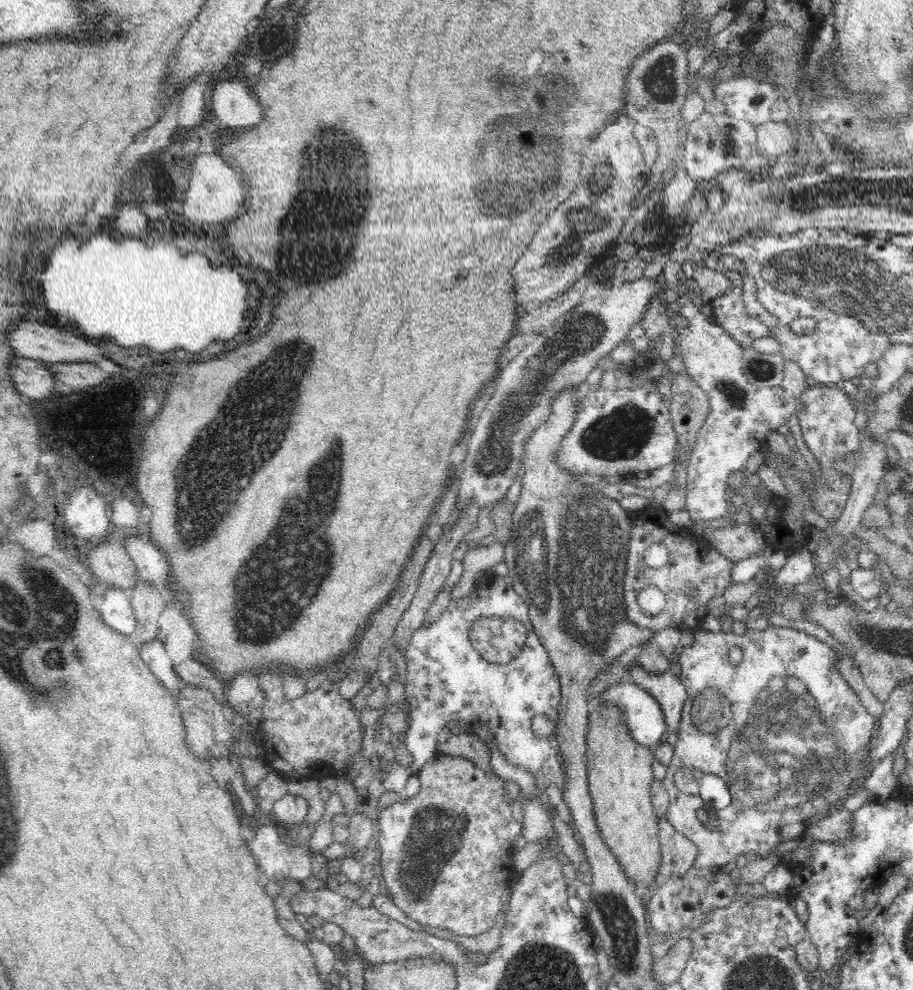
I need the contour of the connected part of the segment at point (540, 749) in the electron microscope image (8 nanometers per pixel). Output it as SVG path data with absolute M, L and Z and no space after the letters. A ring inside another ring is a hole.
M490 574L473 585L472 592L467 597L456 601L450 601L448 608L441 614L438 621L427 627L420 627L412 636L412 641L405 653L407 662L405 693L406 701L410 704L410 724L406 732L405 744L413 757L411 771L414 775L428 760L435 757L437 751L438 734L442 728L446 728L452 720L462 721L473 729L479 738L497 748L506 760L529 770L534 775L536 787L545 792L547 787L554 785L560 793L565 790L567 784L566 773L562 771L562 755L558 748L558 712L560 712L560 676L557 675L550 653L544 647L537 636L535 628L530 624L529 608L523 598L514 590L513 580L509 575L504 577ZM482 617L514 618L525 624L529 636L524 649L514 660L508 664L494 665L483 658L475 649L471 648L468 641L471 624ZM536 716L547 716L553 720L556 730L550 738L538 740L538 736L532 730L532 720Z

